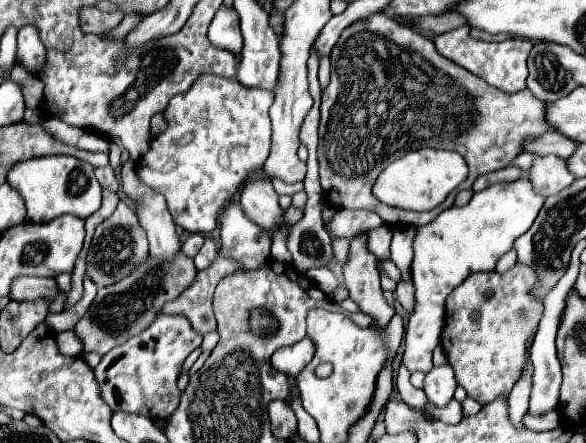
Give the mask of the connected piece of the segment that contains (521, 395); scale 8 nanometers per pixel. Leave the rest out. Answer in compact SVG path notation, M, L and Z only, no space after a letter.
M533 335L529 337L529 343L527 343L527 365L525 365L525 373L521 375L521 379L515 383L513 391L509 393L509 411L511 411L511 421L517 425L517 427L523 427L521 423L521 415L525 415L525 411L529 409L529 391L533 387L533 367L529 363L529 347L533 343Z

